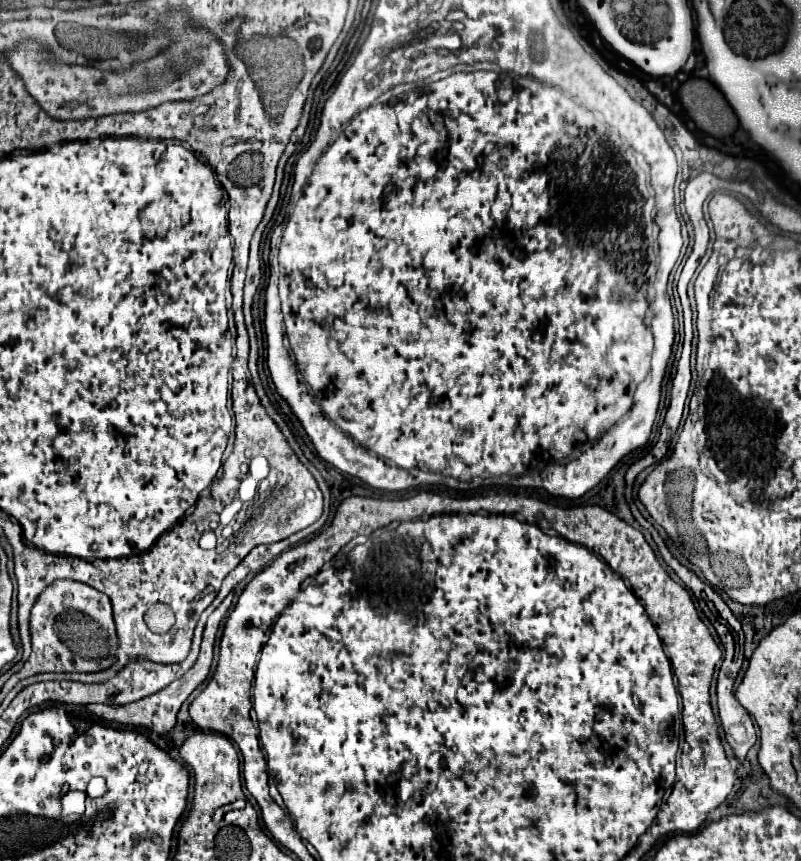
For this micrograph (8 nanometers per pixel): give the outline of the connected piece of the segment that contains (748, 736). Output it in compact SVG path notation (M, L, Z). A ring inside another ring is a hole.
M716 692L716 694L718 694L718 712L722 720L724 738L730 744L730 748L734 750L736 760L744 762L746 752L756 742L754 720L742 706L736 704L736 698L732 692Z

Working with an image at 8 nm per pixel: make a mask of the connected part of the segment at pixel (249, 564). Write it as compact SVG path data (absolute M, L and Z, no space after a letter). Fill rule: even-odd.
M310 526L310 528L306 528L306 530L298 532L298 534L294 534L294 536L286 538L286 540L282 540L282 542L276 542L276 544L256 546L256 548L254 548L254 550L252 550L252 552L236 566L230 574L228 574L226 580L230 580L230 584L236 586L242 578L246 578L248 572L260 572L272 558L276 558L276 556L278 556L280 552L284 552L286 548L298 544L300 540L304 540L306 536L310 536L312 532L316 532L316 526Z

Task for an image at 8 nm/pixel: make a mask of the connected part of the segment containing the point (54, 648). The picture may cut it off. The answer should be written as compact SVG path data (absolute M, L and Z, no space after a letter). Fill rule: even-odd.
M58 580L48 586L32 608L30 632L32 654L10 680L22 680L42 672L102 672L116 662L118 634L112 618L112 602L88 584Z

